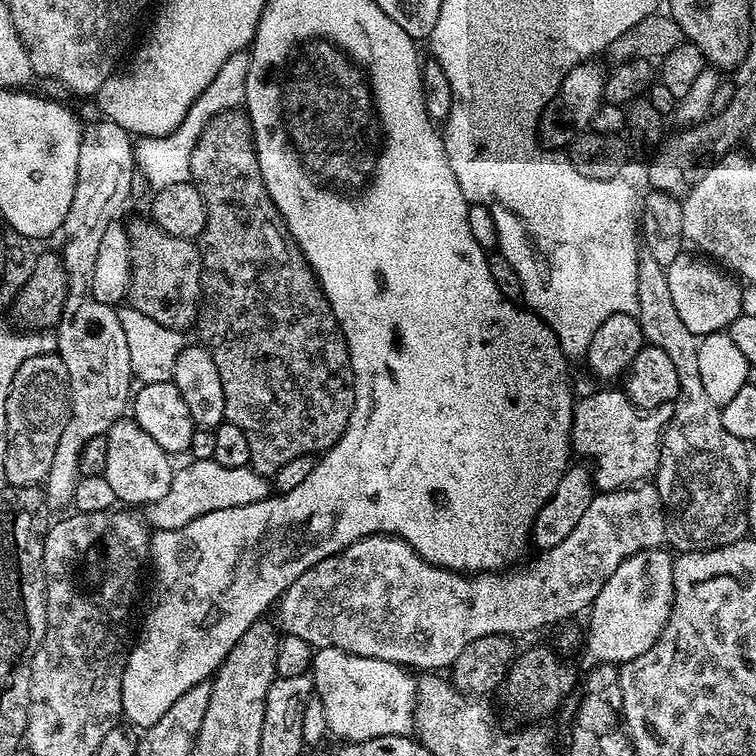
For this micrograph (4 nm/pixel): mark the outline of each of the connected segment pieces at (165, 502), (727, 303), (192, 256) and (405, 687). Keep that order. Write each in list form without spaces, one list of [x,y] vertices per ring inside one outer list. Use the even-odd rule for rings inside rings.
[[[192,460],[185,468],[177,467],[170,482],[170,490],[164,498],[152,502],[146,508],[146,520],[156,530],[178,530],[202,514],[214,510],[226,510],[234,506],[246,506],[270,495],[270,480],[255,472],[252,467],[222,466],[217,460]]]
[[[683,252],[666,269],[670,294],[673,295],[675,310],[690,332],[705,336],[723,331],[743,313],[743,287],[725,269],[705,257]]]
[[[144,220],[126,224],[132,259],[127,303],[142,310],[146,318],[154,318],[154,322],[175,332],[184,332],[197,323],[202,307],[204,263],[200,261],[200,249],[193,241],[167,236],[158,225]]]
[[[317,648],[312,654],[310,679],[314,685],[314,696],[321,700],[325,711],[327,731],[344,742],[355,742],[369,736],[395,736],[396,704],[416,703],[417,677],[409,669],[378,658],[355,656],[337,648]]]

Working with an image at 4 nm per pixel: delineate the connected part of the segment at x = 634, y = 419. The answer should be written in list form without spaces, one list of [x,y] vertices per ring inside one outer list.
[[[623,391],[592,392],[575,401],[572,409],[572,446],[571,451],[580,456],[589,456],[596,460],[594,484],[600,492],[618,492],[629,486],[639,485],[653,475],[660,466],[660,442],[664,438],[664,429],[672,416],[672,404],[663,404],[657,408],[640,408]]]

